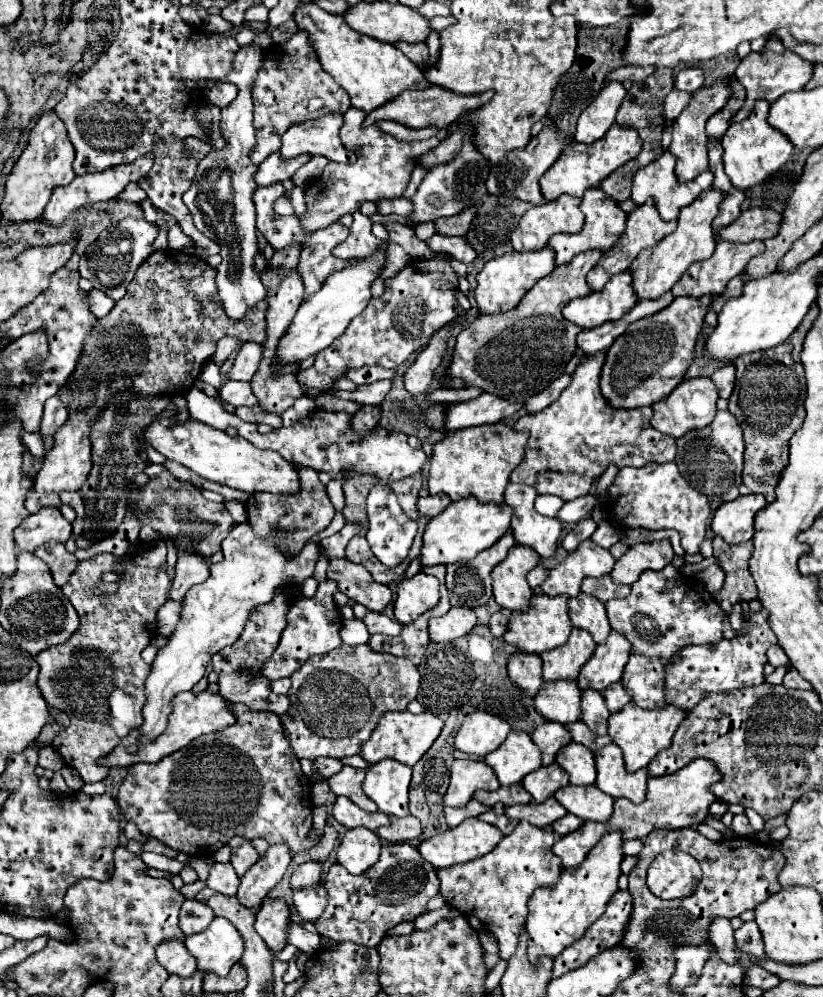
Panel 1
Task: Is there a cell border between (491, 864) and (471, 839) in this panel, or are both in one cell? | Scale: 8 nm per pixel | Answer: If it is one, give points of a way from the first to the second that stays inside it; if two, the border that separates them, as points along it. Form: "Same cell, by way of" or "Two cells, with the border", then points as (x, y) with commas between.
Two cells, with the border (436, 870), (456, 867), (462, 863), (470, 863), (470, 861), (482, 859), (483, 856), (486, 856), (497, 846), (504, 838), (504, 835)

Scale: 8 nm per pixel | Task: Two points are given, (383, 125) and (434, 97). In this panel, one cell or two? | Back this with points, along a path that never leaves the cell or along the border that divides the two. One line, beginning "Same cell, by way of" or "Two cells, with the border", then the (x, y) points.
Two cells, with the border (377, 125), (379, 120), (392, 120), (409, 128), (437, 127), (443, 131)

